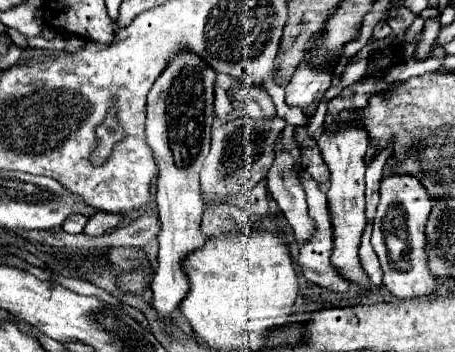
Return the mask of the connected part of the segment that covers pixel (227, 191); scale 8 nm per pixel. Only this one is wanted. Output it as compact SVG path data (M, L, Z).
M280 116L268 120L254 120L254 118L236 118L226 122L224 126L212 132L212 148L204 160L204 168L200 174L200 188L202 200L218 200L238 192L246 192L254 188L260 180L266 178L272 162L274 162L274 144L280 138L286 120Z

